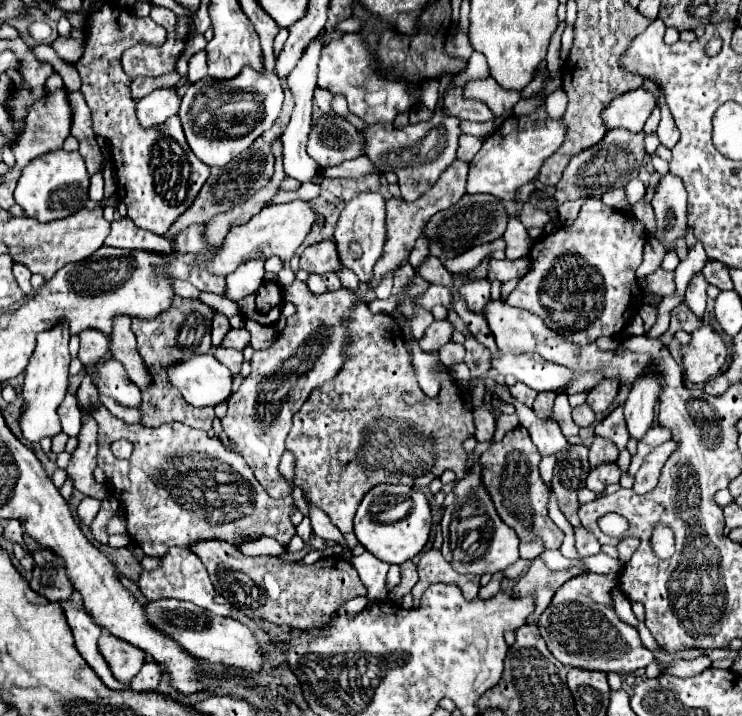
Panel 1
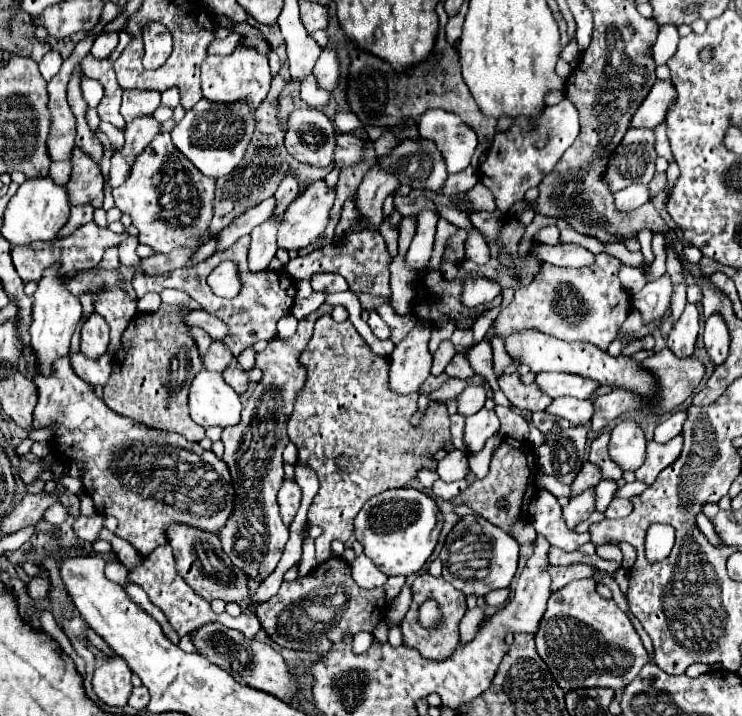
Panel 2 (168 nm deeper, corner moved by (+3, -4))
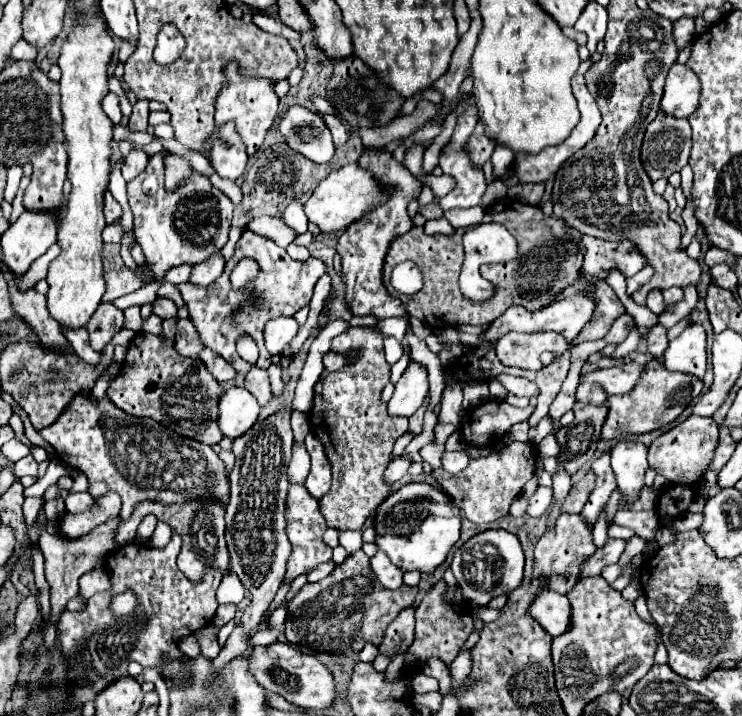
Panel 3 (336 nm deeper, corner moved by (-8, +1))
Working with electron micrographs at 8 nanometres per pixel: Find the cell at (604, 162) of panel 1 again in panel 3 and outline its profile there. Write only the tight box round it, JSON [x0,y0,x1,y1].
[642,113,692,179]

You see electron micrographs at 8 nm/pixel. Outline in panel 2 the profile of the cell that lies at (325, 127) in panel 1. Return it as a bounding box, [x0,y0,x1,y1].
[285,108,337,168]

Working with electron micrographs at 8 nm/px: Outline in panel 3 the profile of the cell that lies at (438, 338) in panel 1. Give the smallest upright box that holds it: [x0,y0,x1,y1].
[388,361,428,417]

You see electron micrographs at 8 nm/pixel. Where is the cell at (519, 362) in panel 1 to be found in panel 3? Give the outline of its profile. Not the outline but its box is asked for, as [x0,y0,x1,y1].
[584,363,646,395]

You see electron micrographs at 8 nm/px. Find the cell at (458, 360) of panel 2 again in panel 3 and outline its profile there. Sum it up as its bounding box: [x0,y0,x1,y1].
[496,375,540,399]

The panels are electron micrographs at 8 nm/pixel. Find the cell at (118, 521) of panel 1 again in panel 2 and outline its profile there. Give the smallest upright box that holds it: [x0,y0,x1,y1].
[73,514,103,542]

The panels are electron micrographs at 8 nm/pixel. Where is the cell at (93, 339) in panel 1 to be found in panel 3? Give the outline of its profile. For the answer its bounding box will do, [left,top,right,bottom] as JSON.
[86,303,124,351]

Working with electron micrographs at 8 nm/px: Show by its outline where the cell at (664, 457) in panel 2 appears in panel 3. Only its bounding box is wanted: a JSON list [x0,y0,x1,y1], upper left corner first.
[648,415,718,485]

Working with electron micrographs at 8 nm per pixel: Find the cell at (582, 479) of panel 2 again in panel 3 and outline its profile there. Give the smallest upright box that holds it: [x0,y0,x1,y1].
[562,471,596,513]

